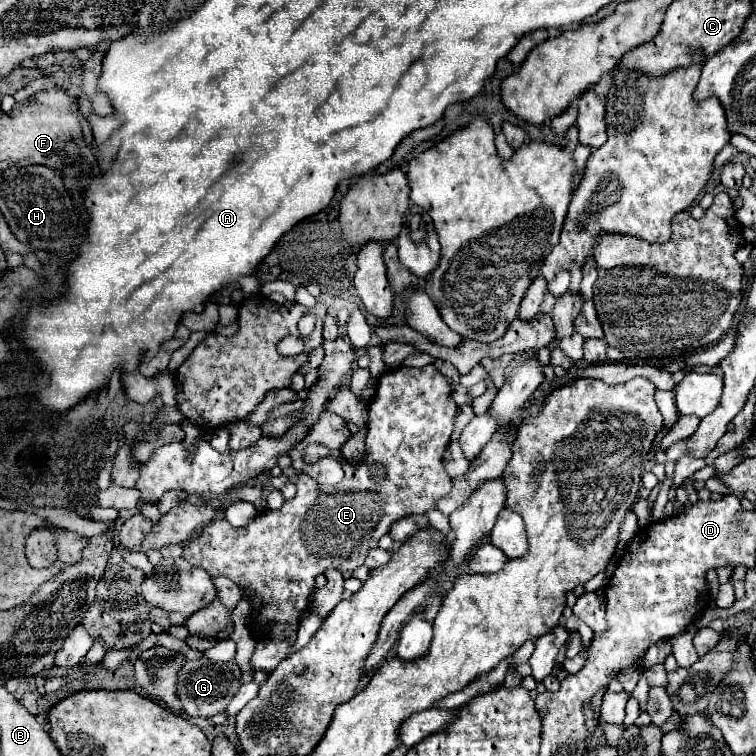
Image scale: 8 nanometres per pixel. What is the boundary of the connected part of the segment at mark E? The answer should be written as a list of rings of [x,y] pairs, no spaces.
[[[427,364],[423,368],[407,368],[407,366],[401,366],[395,370],[389,370],[383,372],[379,378],[379,384],[377,384],[377,392],[375,392],[375,398],[369,402],[369,430],[367,430],[367,440],[365,440],[365,460],[359,462],[359,464],[349,464],[341,458],[341,464],[343,464],[343,470],[345,470],[345,478],[343,482],[335,484],[335,486],[319,486],[313,478],[309,478],[307,474],[301,474],[297,478],[297,494],[293,500],[285,500],[285,504],[279,508],[279,510],[267,510],[265,514],[257,514],[249,524],[247,528],[235,528],[231,526],[227,520],[213,520],[209,522],[201,534],[197,534],[195,538],[189,540],[187,544],[187,554],[185,554],[185,560],[193,566],[201,566],[203,570],[207,570],[209,574],[223,574],[227,576],[229,580],[233,580],[241,590],[243,590],[243,598],[249,600],[251,604],[251,618],[253,622],[257,624],[267,624],[269,632],[265,634],[265,638],[269,640],[275,640],[275,642],[283,642],[287,640],[289,644],[293,644],[297,640],[297,630],[299,630],[299,622],[305,614],[305,610],[309,608],[311,604],[311,596],[315,594],[315,576],[317,574],[323,574],[323,570],[329,570],[331,566],[335,566],[335,570],[341,570],[341,572],[347,572],[347,570],[355,570],[359,566],[363,566],[363,560],[367,556],[367,552],[371,548],[377,546],[379,538],[383,534],[389,532],[391,524],[399,518],[405,518],[405,516],[411,516],[411,514],[423,514],[425,510],[429,508],[435,508],[435,502],[437,498],[445,496],[449,490],[451,490],[451,478],[449,474],[445,472],[445,466],[443,466],[443,454],[447,450],[447,444],[449,444],[449,438],[451,438],[451,432],[453,432],[453,422],[455,422],[455,414],[457,414],[457,404],[453,402],[451,398],[451,384],[447,382],[447,378],[435,368],[435,364]]]

